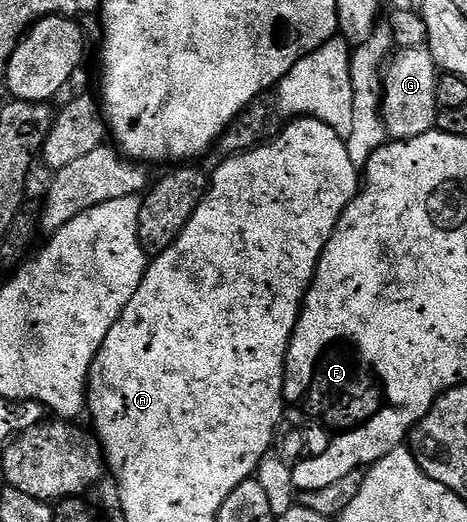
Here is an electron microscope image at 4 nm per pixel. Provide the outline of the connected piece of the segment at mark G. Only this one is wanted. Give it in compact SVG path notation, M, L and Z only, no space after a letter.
M404 48L393 53L392 59L387 63L382 77L382 121L386 127L387 137L391 141L411 140L420 138L420 134L435 131L438 122L438 99L436 86L438 85L439 70L434 64L432 54L425 48Z

